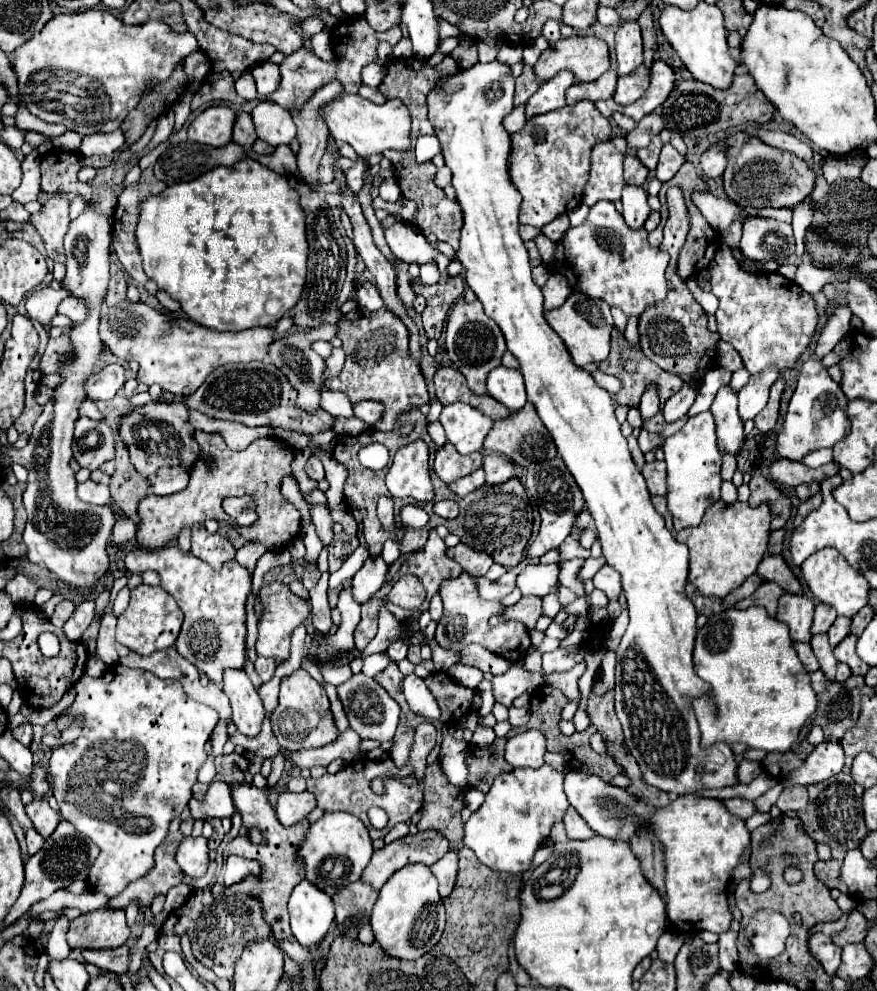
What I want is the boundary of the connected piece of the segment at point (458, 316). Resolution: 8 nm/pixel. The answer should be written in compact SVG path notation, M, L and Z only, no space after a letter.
M459 299L453 305L453 311L447 319L447 333L445 335L447 335L447 353L449 353L451 363L465 375L471 391L475 391L477 395L485 393L487 373L501 365L501 357L507 351L503 333L497 327L497 323L485 315L483 305L479 301L465 303L463 299Z

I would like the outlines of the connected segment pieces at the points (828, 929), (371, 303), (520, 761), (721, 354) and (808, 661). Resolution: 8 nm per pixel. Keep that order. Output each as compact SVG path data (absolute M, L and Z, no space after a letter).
M851 911L843 913L843 915L837 921L821 923L816 925L815 927L813 927L813 929L811 929L811 931L809 931L809 936L819 931L829 933L830 935L840 932L845 928L847 918L850 913Z
M371 283L361 285L361 287L357 289L357 297L359 297L359 305L361 305L363 309L369 309L369 311L381 309L381 305L383 305L383 299L381 299L377 287L371 285Z
M523 731L507 741L505 759L513 767L539 769L543 765L545 751L545 739L541 731Z
M719 343L719 351L717 351L717 359L719 359L719 365L727 371L737 371L743 367L743 361L739 357L739 353L729 345L729 343Z
M795 643L795 651L797 651L801 663L805 665L805 669L807 669L809 673L819 669L819 661L817 661L817 657L815 657L815 653L813 653L813 649L811 649L809 643Z

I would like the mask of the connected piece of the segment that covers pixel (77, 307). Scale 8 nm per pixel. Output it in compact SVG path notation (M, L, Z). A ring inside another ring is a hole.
M65 297L65 299L59 303L57 313L67 315L73 323L77 323L79 319L83 319L83 315L87 315L87 313L83 311L83 305L81 305L77 299L71 299L71 297Z

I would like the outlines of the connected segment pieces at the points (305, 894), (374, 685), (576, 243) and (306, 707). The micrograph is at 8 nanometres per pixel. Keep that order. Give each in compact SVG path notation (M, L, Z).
M301 881L291 893L289 915L295 939L301 947L313 949L319 947L327 935L335 919L335 905L329 895L323 895L323 891L311 887L311 883Z
M357 673L349 681L339 685L337 693L339 693L343 709L349 717L351 727L359 733L361 739L377 739L377 741L391 741L393 739L401 709L399 709L397 701L391 699L389 693L373 677Z
M613 201L595 203L589 211L587 221L579 227L571 227L563 235L563 239L555 247L555 259L553 259L551 265L563 267L567 271L565 279L571 283L571 289L583 291L585 295L591 295L591 297L599 297L599 299L607 301L609 305L623 309L623 313L627 317L631 317L631 315L639 317L645 311L647 305L667 297L665 269L669 265L669 253L661 253L659 249L651 247L647 243L647 231L645 229L631 231L629 227L625 227L623 217L617 213Z
M303 669L295 671L291 677L281 681L281 697L279 707L271 715L273 733L279 741L279 745L287 751L297 749L309 749L309 747L323 747L337 739L339 731L329 707L329 699L323 691L323 687Z

